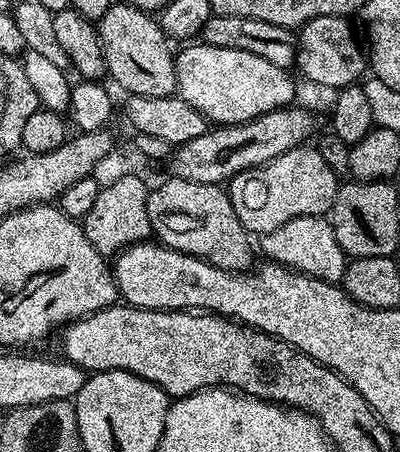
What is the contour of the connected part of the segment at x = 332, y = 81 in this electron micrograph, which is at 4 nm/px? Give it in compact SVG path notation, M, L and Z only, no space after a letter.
M324 16L315 18L311 22L302 24L299 29L299 35L295 40L297 50L296 67L301 67L301 72L313 84L322 84L325 88L340 90L358 83L357 80L364 72L367 72L367 52L363 47L362 41L353 33L353 28L349 25L350 21L343 16Z

